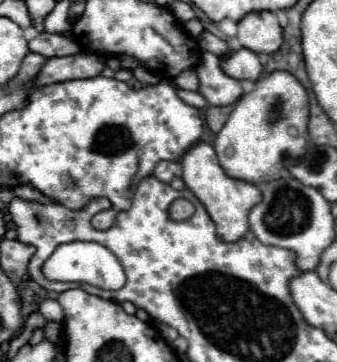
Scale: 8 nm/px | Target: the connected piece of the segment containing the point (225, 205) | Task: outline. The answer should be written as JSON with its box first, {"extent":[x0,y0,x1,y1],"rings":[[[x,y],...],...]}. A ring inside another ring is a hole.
{"extent":[182,143,262,241],"rings":[[[196,143],[192,145],[184,157],[182,157],[182,179],[186,187],[200,199],[200,203],[206,207],[210,219],[216,225],[216,233],[224,241],[238,241],[248,233],[248,211],[260,203],[262,195],[260,189],[254,183],[244,183],[242,179],[232,179],[226,175],[226,171],[220,167],[216,159],[216,151],[208,143]]]}

